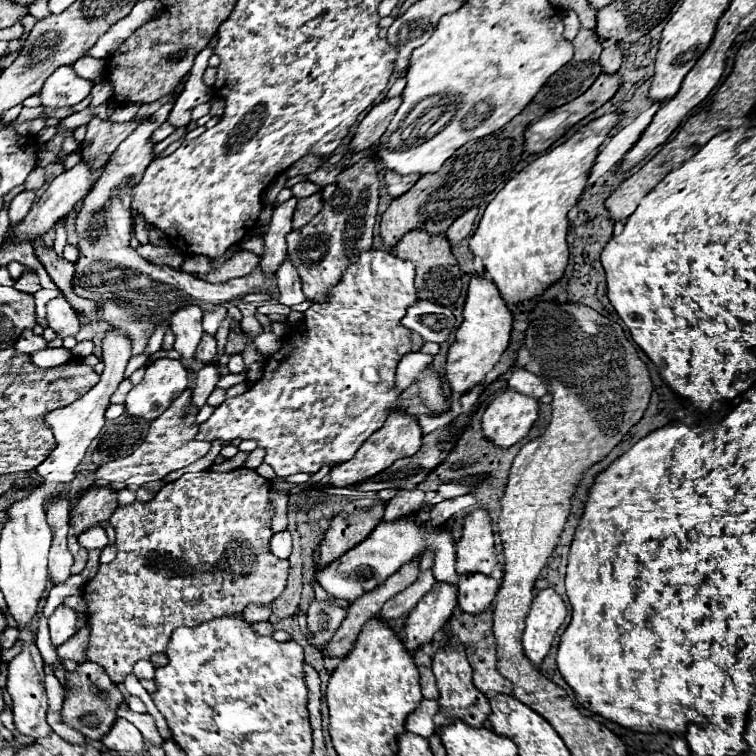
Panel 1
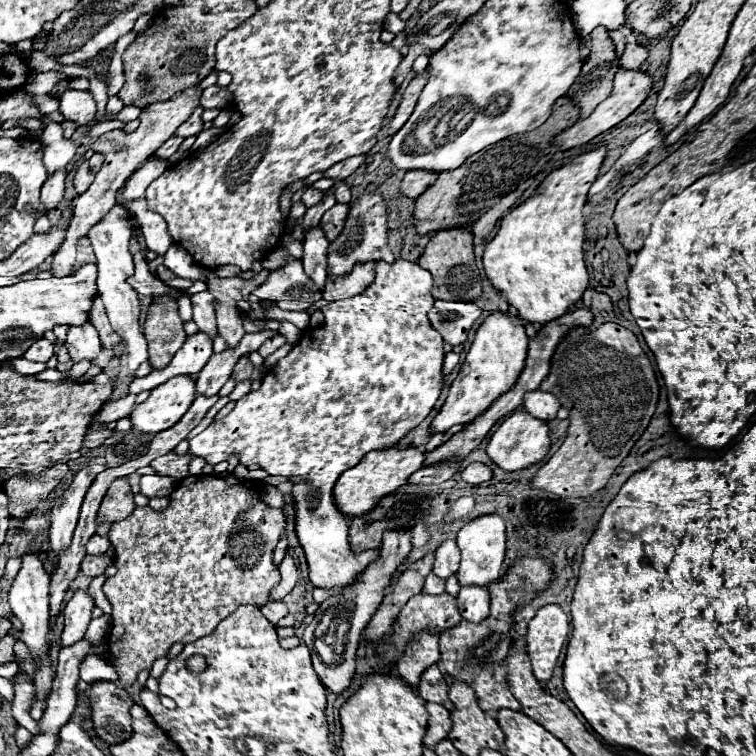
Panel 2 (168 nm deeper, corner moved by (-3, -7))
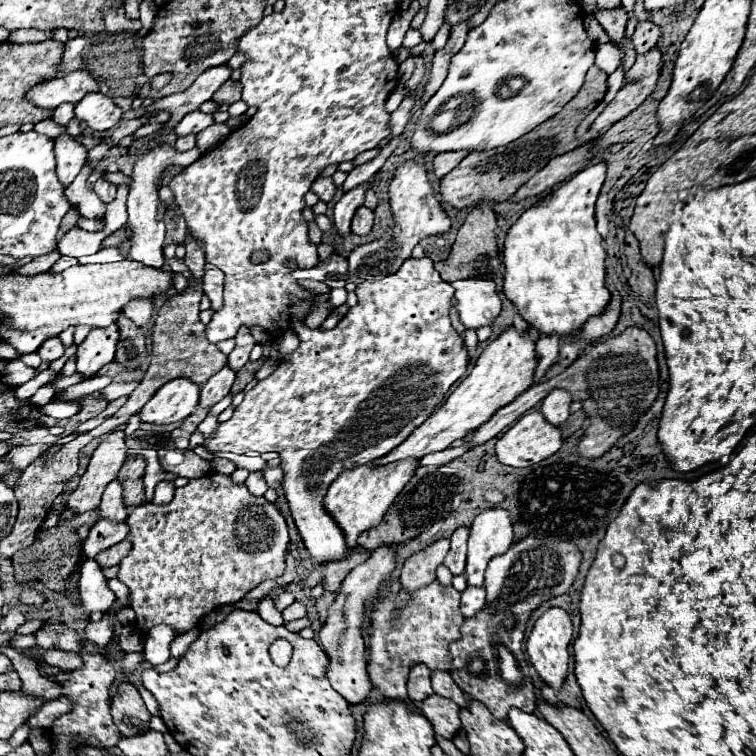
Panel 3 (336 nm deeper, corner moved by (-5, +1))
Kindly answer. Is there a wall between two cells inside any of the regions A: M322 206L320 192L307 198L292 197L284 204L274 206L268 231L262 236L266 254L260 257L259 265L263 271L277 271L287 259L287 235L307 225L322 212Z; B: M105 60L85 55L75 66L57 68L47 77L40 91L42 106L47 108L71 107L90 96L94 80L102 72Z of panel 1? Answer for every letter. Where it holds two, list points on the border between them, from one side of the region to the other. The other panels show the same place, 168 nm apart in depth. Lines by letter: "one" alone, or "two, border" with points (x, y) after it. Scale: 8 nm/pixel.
A: two, border (298, 199), (291, 221), (294, 228)
B: two, border (75, 66), (74, 70), (80, 77), (85, 77), (92, 81)

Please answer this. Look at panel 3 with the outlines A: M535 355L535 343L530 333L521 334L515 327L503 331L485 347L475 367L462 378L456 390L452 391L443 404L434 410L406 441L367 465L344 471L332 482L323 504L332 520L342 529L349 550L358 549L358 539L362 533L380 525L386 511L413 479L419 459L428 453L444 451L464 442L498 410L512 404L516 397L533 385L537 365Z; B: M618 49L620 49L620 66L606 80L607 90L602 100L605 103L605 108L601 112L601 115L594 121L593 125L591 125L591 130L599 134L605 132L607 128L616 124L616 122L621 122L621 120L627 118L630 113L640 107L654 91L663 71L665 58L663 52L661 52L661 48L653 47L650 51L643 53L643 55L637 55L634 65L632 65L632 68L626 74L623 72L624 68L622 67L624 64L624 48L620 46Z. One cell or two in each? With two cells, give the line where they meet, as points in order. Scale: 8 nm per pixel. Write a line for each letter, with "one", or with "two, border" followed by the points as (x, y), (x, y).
A: two, border (417, 460), (409, 457), (381, 465), (375, 464), (373, 461)
B: two, border (625, 74), (623, 76), (623, 85), (617, 91), (615, 97), (605, 104)

